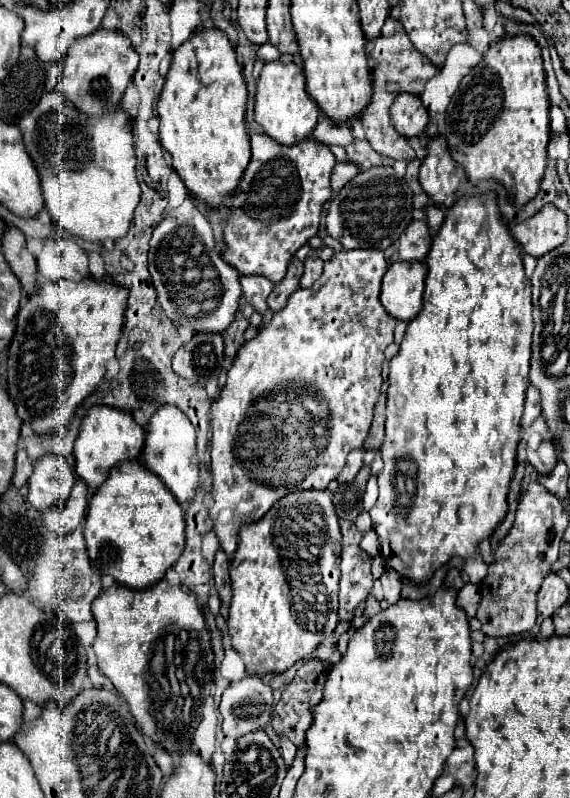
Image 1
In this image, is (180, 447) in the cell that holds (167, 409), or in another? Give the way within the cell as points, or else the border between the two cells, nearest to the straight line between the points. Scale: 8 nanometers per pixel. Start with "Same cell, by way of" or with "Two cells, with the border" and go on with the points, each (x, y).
Same cell, by way of (174, 428)

